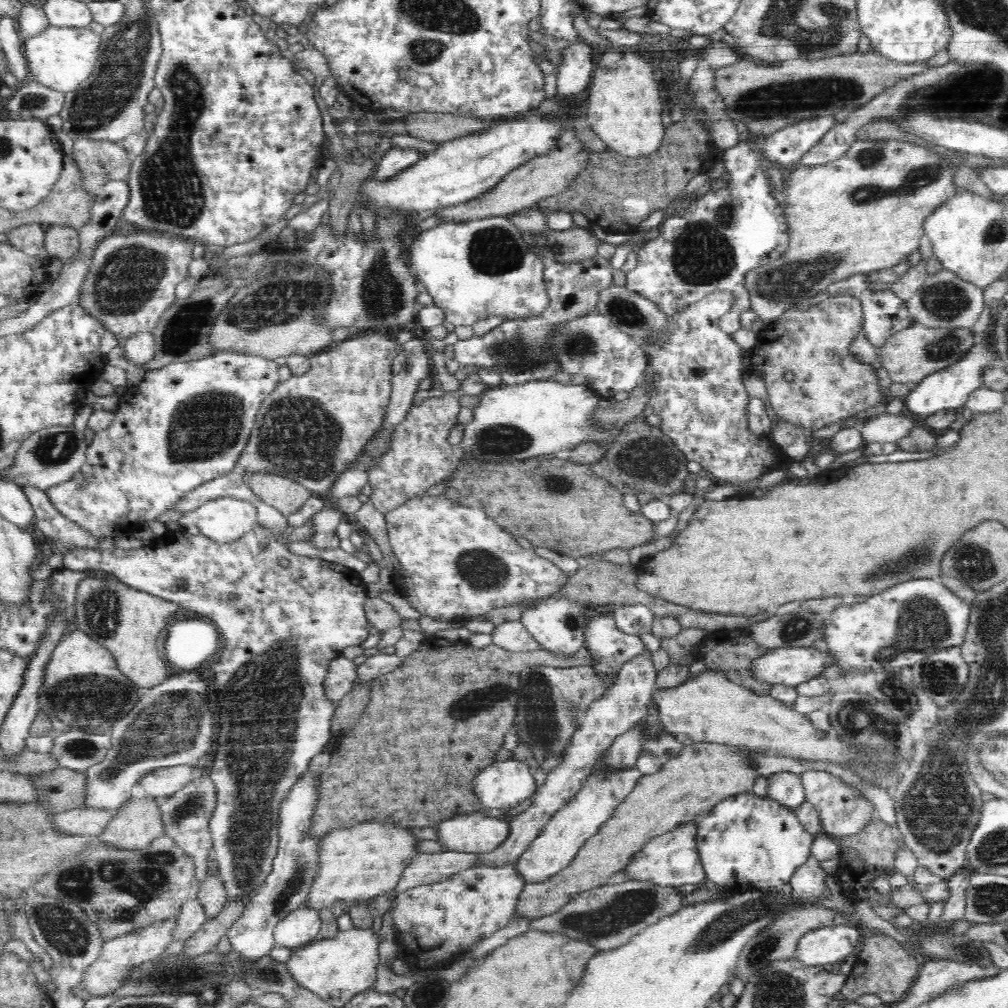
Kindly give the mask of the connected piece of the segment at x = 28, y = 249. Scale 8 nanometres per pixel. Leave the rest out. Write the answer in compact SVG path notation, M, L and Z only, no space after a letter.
M28 223L12 230L5 231L10 244L24 251L30 257L38 257L42 263L52 257L45 248L44 235L48 228L45 223Z

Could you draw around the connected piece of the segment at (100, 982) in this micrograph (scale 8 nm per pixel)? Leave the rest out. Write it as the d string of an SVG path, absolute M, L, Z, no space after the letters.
M177 918L160 921L150 926L138 929L130 934L124 934L114 940L105 942L101 954L86 968L81 986L90 997L104 996L113 993L124 981L127 970L141 962L157 959L172 944Z

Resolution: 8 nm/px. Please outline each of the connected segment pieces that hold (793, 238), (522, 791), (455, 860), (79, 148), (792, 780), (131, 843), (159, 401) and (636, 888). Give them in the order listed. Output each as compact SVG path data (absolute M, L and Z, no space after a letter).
M855 139L852 146L848 149L848 152L832 162L818 166L797 166L796 169L786 174L783 188L784 214L787 217L786 224L788 225L789 243L780 258L777 258L775 261L768 264L757 266L746 273L744 286L749 294L750 309L756 312L758 319L772 323L789 308L797 306L800 302L804 302L806 298L816 296L818 292L826 290L835 282L844 280L855 274L866 274L867 272L882 270L894 266L899 262L906 261L911 252L918 248L920 238L924 236L925 232L923 224L925 218L930 213L934 212L936 208L944 204L949 196L952 196L958 189L960 189L953 183L953 174L953 166L949 164L949 160L934 154L929 148L906 144L906 142L898 142L898 140L884 139Z
M510 755L502 756L487 767L484 767L474 779L474 794L486 808L516 808L520 802L530 798L537 790L536 781L524 762L511 759Z
M454 850L438 853L418 853L404 869L394 892L399 894L421 885L436 883L451 878L461 870L474 867L476 853L461 853Z
M77 138L70 157L82 171L84 189L91 195L96 195L107 182L128 178L131 161L119 142Z
M779 772L767 778L767 796L785 807L795 809L807 800L801 775Z
M156 798L126 800L106 830L96 838L118 850L140 850L163 834L163 820Z
M220 351L206 356L206 358L176 362L156 370L147 371L140 384L126 387L124 390L124 394L120 397L120 408L115 412L114 423L105 430L95 432L94 440L88 446L88 452L86 452L86 463L80 472L74 478L59 482L45 490L50 502L62 516L75 522L82 528L82 531L88 532L98 541L131 536L136 529L140 530L146 522L150 522L150 520L156 522L162 514L172 510L176 506L176 502L180 502L184 496L187 496L190 490L234 470L236 462L242 456L242 450L248 444L262 402L270 397L270 394L274 392L278 382L280 382L278 369L279 366L274 359L267 359L257 354L241 353L240 351Z
M645 880L610 882L581 893L559 912L531 923L530 928L542 932L556 932L581 942L590 942L598 950L613 950L627 944L638 932L654 925L662 918L683 908L685 895L676 888L659 886Z

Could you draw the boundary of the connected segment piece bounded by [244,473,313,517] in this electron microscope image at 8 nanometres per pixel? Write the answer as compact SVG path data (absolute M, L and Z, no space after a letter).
M276 474L245 475L244 482L264 502L285 517L296 514L313 493L292 479Z

